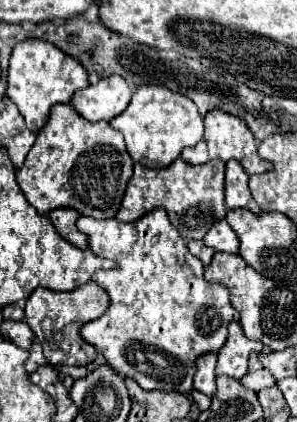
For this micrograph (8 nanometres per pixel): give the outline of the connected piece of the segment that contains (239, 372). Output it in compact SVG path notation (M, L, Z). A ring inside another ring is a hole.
M231 322L229 336L225 346L219 350L219 364L217 364L217 376L231 376L231 378L243 378L247 374L247 358L251 350L261 350L261 342L253 342L245 338L239 322Z

